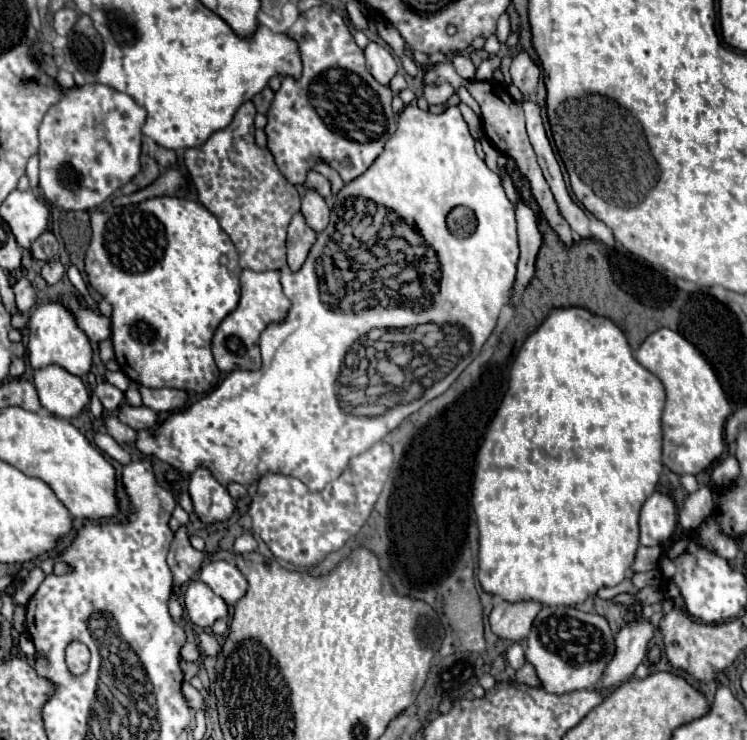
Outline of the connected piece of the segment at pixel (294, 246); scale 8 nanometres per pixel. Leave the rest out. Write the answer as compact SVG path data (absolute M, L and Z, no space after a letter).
M297 212L289 224L289 232L287 232L287 260L289 260L289 268L291 270L299 270L315 242L315 232L313 228L307 224L305 216L301 212Z

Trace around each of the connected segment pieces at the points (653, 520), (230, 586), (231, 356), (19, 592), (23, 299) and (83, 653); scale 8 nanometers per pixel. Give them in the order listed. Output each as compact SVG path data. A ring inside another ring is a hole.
M661 492L649 496L641 508L639 544L659 546L667 542L677 528L677 508L673 500Z
M211 560L201 566L199 580L203 580L227 604L235 604L247 590L247 580L239 568L227 560Z
M243 270L239 306L219 324L219 328L215 330L213 342L211 342L211 352L213 352L217 368L221 372L231 372L231 370L237 370L237 368L257 370L261 366L259 334L265 330L267 324L283 320L289 306L291 306L291 302L281 290L277 270L267 270L267 272Z
M33 568L27 578L23 578L17 586L15 586L15 592L13 592L13 604L15 606L25 606L31 598L31 594L35 594L39 582L43 582L43 572L41 568Z
M21 278L17 280L17 284L13 286L15 290L15 302L17 302L17 308L19 312L25 312L25 310L31 310L35 306L35 288L31 286L31 282L27 278Z
M69 642L67 646L67 654L69 654L69 672L71 674L83 674L89 666L89 650L83 642Z

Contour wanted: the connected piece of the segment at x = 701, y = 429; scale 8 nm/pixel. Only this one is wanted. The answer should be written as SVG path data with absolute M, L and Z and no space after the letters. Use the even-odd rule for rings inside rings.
M659 328L635 350L641 366L653 372L665 386L667 402L661 418L663 464L675 474L699 474L725 452L725 422L731 416L729 400L707 360L679 332Z

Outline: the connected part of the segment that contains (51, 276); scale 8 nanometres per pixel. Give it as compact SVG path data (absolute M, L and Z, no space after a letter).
M49 260L41 270L41 276L49 286L53 286L63 274L65 274L65 268L63 268L63 264L59 260Z

